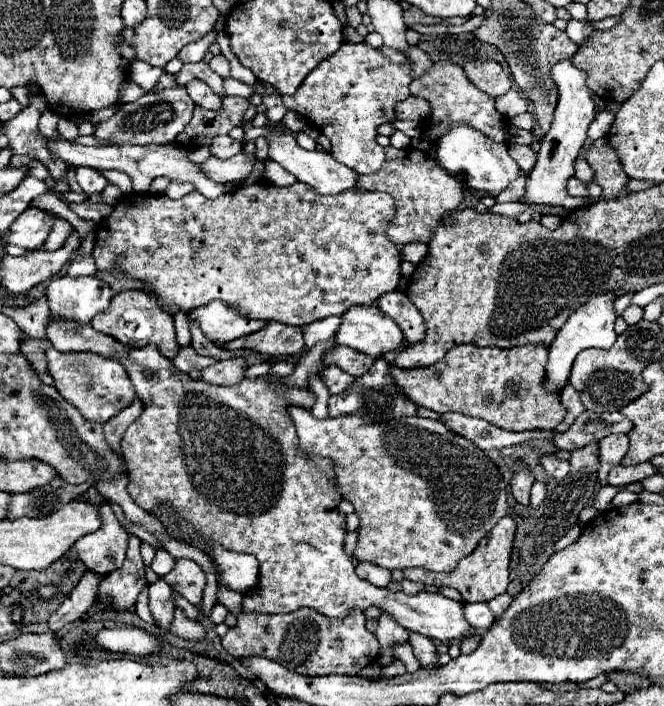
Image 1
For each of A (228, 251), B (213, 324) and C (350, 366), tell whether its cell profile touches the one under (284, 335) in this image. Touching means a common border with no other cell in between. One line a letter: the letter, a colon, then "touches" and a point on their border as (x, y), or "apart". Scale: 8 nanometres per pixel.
A: touches (285, 323)
B: touches (245, 335)
C: apart

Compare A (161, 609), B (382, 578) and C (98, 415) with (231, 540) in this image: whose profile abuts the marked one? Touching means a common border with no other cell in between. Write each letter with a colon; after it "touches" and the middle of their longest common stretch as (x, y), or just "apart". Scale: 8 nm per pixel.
A: apart
B: touches (365, 579)
C: touches (103, 357)

